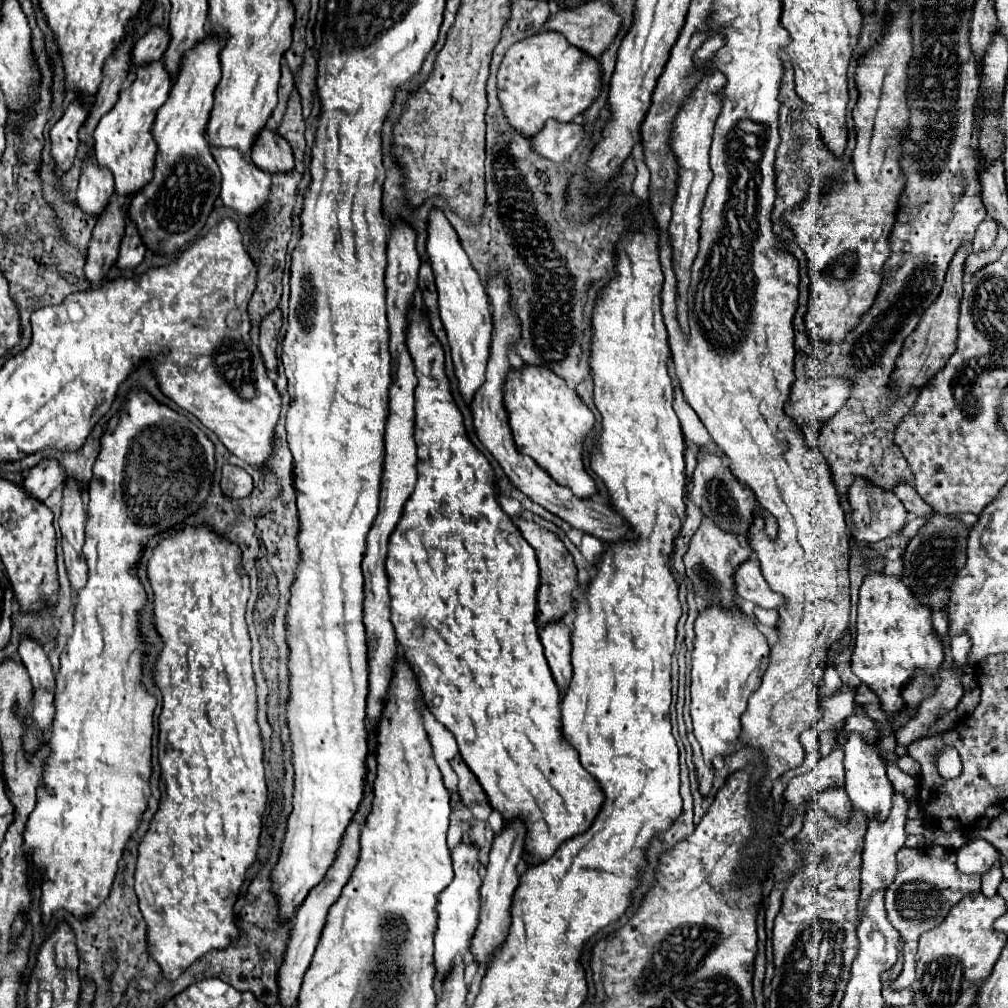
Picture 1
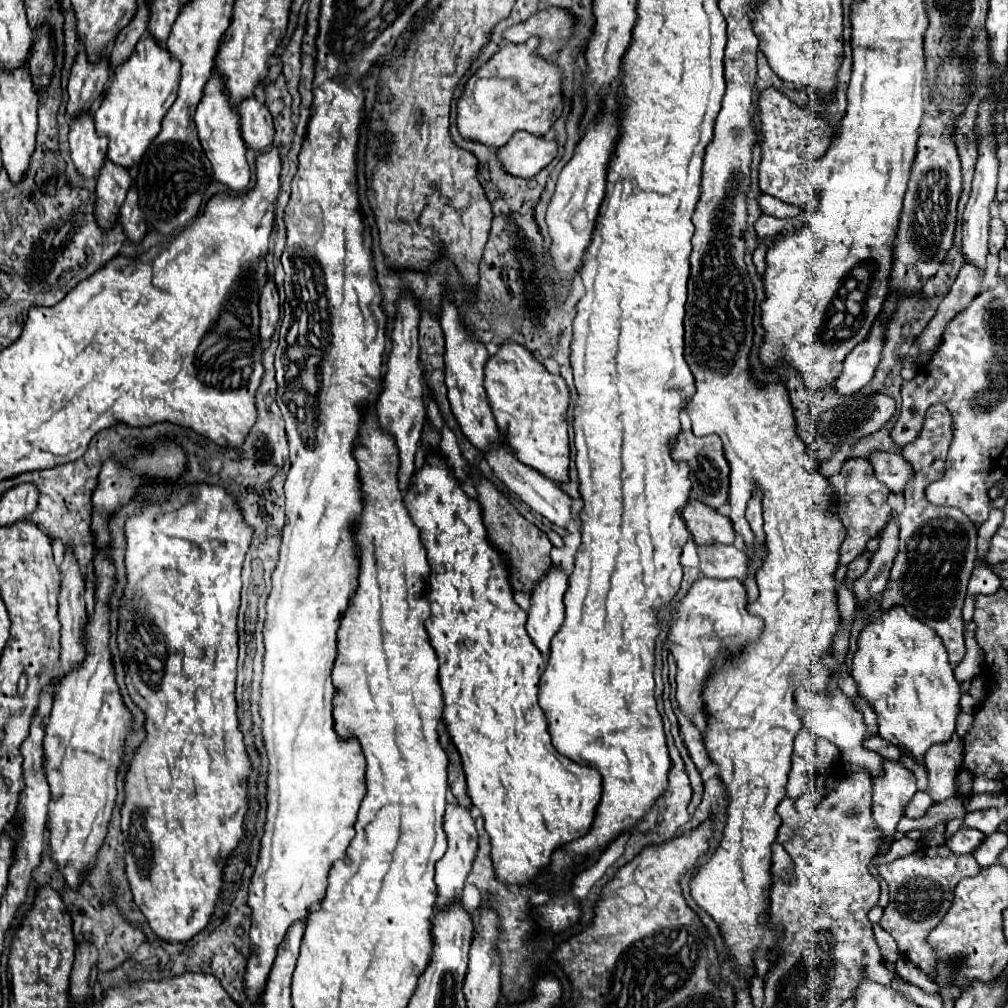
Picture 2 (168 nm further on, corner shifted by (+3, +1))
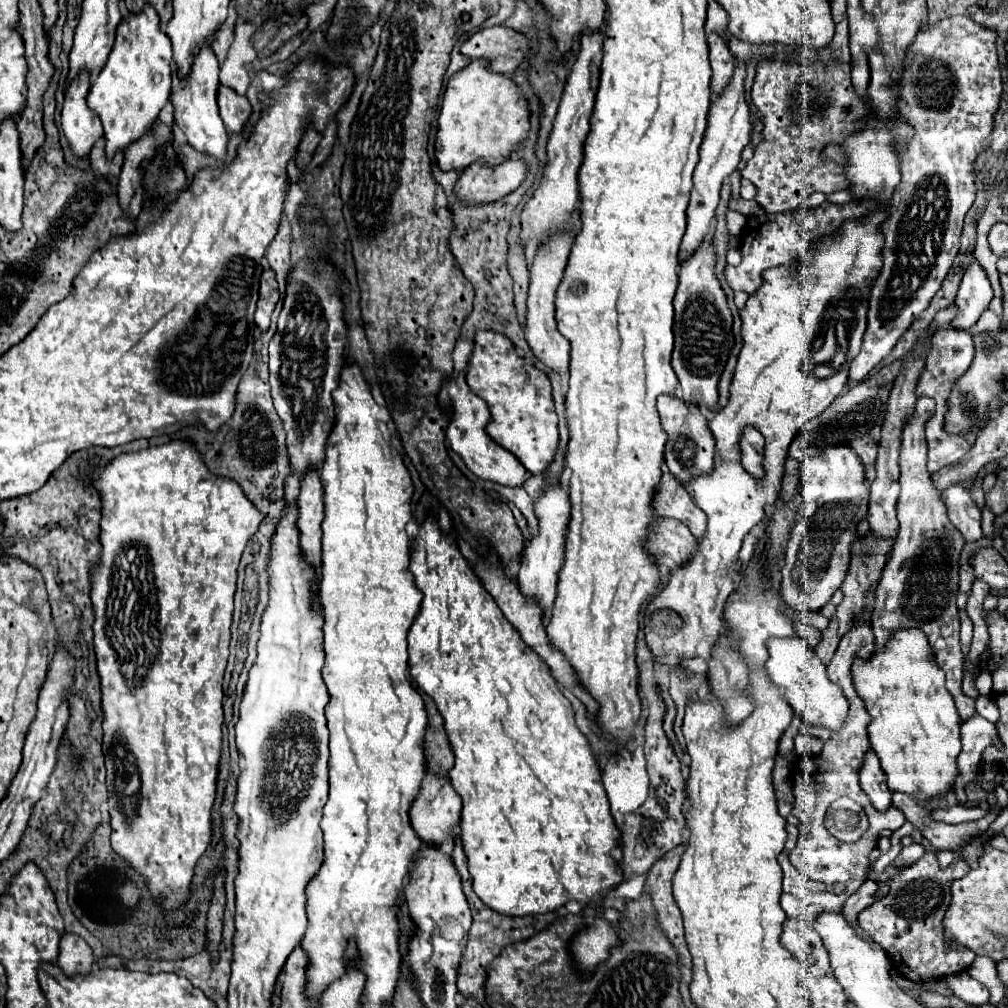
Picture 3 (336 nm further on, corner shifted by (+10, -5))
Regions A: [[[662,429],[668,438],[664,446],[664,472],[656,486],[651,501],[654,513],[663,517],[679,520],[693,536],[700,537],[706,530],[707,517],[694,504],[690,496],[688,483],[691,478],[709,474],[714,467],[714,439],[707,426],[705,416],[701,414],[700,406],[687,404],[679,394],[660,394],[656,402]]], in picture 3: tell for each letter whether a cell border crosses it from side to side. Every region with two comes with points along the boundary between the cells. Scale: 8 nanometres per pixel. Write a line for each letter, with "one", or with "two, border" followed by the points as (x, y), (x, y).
A: two, border (664, 468), (675, 476), (686, 487)

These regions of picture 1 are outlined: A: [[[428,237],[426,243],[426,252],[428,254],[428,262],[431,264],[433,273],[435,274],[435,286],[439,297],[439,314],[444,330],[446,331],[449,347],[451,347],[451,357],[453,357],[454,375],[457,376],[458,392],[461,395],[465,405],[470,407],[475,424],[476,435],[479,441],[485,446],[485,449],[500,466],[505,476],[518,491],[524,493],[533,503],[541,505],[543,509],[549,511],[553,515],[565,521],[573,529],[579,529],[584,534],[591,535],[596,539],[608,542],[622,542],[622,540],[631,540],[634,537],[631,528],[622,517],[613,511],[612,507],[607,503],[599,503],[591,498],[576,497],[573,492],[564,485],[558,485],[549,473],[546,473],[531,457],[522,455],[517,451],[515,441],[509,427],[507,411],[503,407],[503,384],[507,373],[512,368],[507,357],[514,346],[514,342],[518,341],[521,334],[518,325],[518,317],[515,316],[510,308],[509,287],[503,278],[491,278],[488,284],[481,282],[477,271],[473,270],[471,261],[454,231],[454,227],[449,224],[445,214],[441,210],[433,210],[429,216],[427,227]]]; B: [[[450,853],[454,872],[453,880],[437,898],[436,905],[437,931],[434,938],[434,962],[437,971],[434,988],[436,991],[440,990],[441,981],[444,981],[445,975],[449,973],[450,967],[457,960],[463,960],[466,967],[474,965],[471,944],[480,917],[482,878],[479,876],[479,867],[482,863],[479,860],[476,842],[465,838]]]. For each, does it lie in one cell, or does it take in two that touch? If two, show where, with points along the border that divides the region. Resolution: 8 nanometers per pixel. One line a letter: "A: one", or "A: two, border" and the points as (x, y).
A: two, border (485, 285), (493, 330), (485, 379), (469, 406)
B: one

